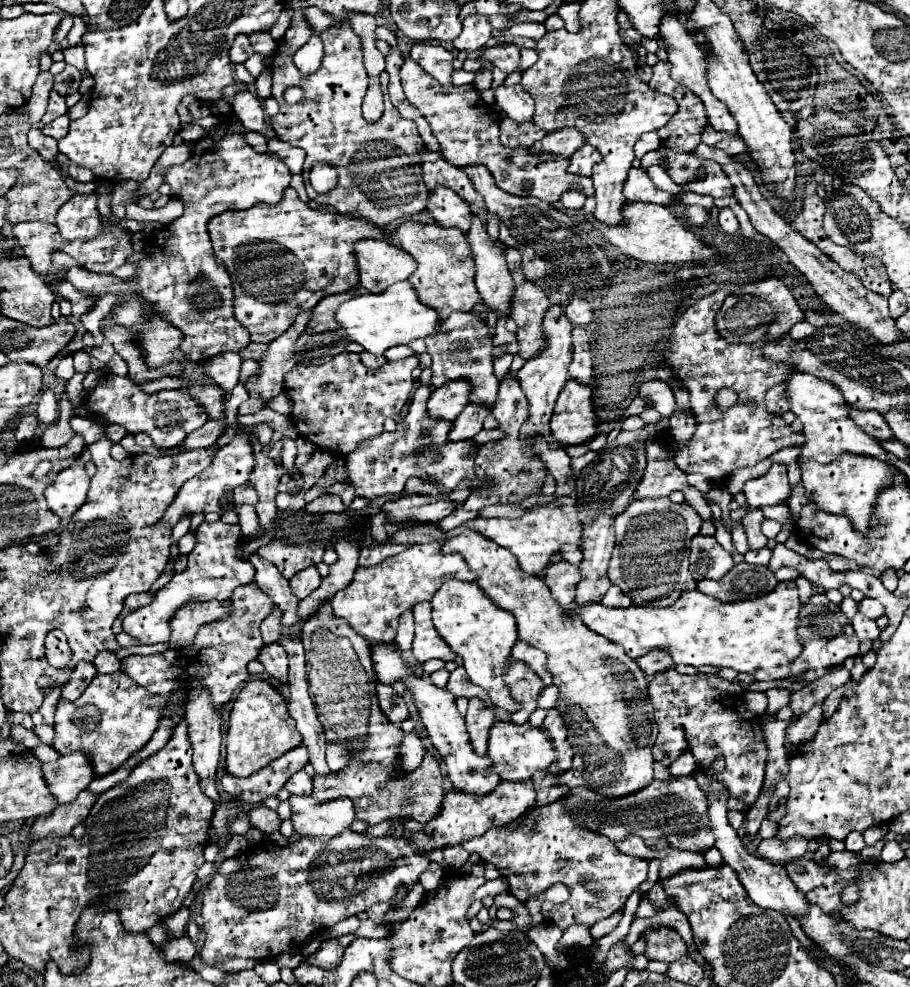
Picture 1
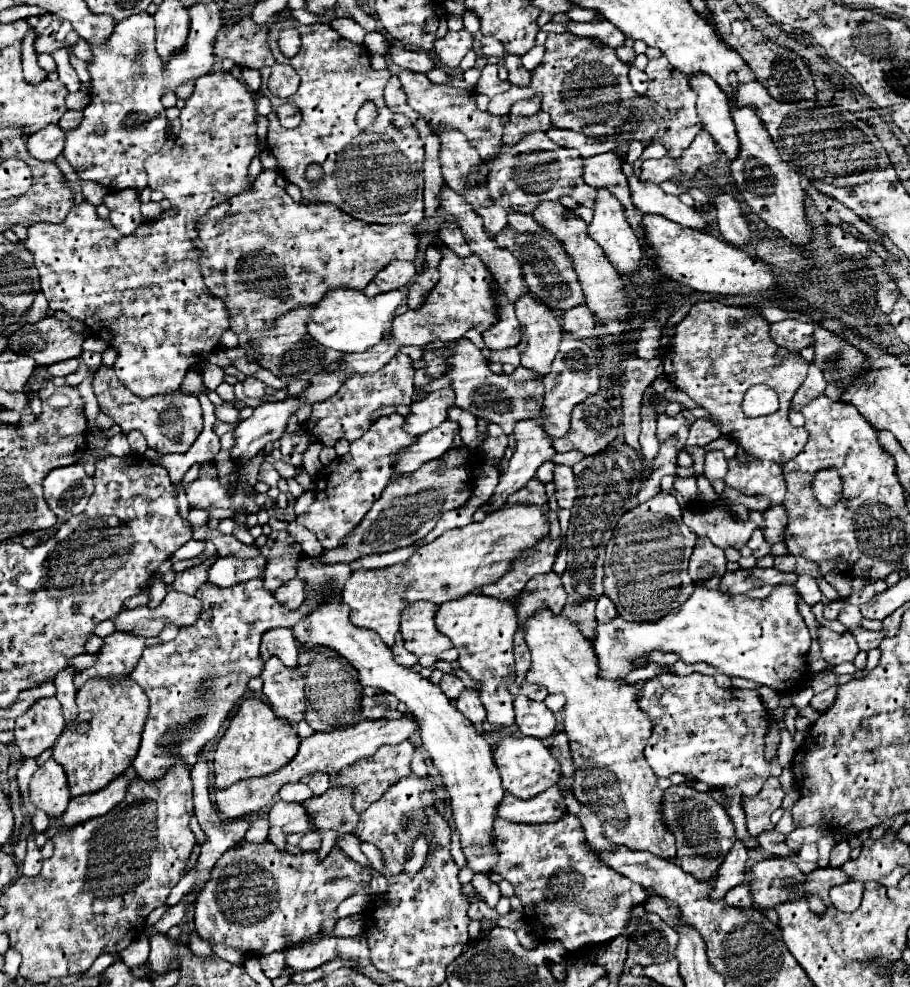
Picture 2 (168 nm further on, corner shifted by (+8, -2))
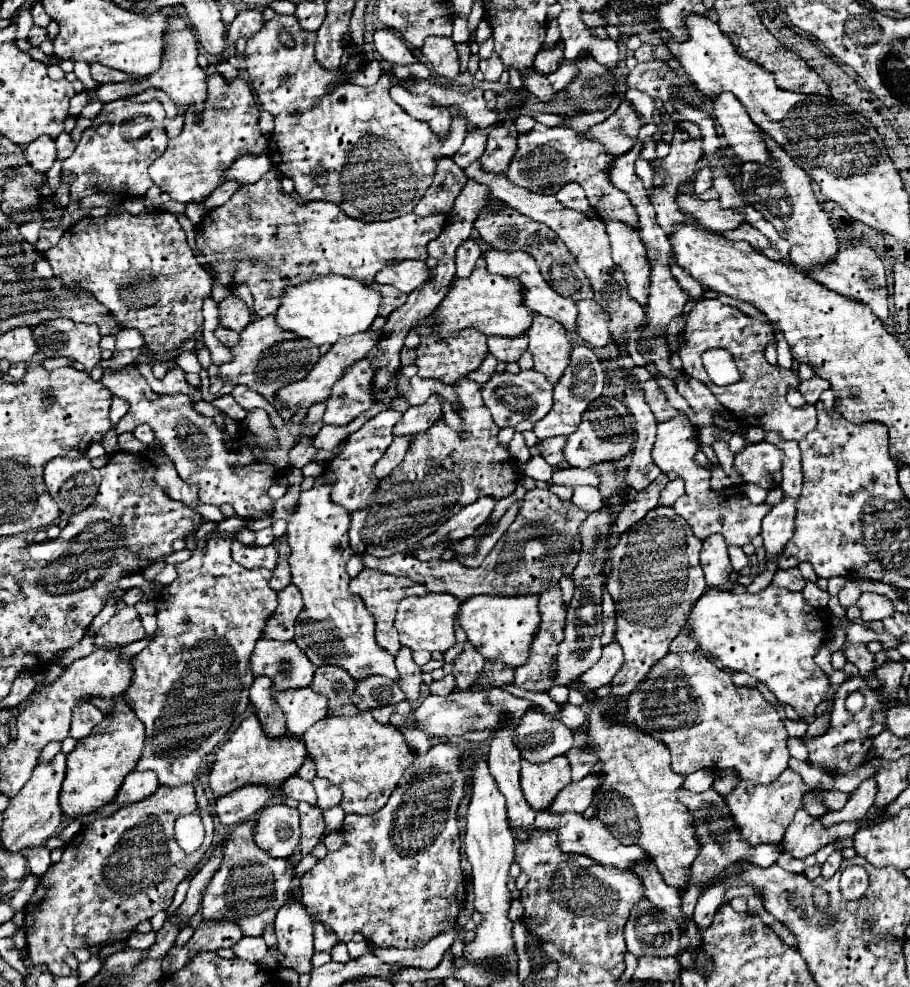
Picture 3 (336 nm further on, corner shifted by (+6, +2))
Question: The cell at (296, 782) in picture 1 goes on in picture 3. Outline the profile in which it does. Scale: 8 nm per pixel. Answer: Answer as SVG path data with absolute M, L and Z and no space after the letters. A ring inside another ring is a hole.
M299 776L287 778L287 780L283 782L281 790L283 790L287 796L291 796L291 798L295 798L295 800L299 800L299 802L307 802L307 804L313 804L313 806L317 804L317 796L315 796L315 790L313 790L311 782L307 782L307 780L299 778Z

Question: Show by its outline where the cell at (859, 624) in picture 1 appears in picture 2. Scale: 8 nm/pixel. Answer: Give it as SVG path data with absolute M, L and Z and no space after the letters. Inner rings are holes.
M847 604L847 606L843 606L841 608L841 612L839 612L839 618L837 618L843 626L847 626L847 628L851 628L851 626L859 626L859 622L863 620L863 616L861 616L861 612L859 612L859 608L857 606L853 606L853 604Z

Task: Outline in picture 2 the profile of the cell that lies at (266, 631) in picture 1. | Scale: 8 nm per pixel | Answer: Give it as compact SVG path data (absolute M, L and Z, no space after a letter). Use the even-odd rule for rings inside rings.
M273 628L263 634L261 640L261 658L267 662L271 656L277 656L287 668L297 668L297 640L293 638L291 628Z

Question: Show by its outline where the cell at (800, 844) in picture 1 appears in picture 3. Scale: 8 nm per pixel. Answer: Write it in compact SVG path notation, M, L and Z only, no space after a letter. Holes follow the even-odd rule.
M823 792L823 804L829 808L829 810L841 810L849 798L849 794L845 792Z

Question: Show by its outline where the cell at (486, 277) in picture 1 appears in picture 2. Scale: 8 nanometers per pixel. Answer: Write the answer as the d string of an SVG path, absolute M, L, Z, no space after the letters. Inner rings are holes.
M497 286L495 300L499 306L499 322L493 328L489 328L487 332L483 332L485 348L489 348L493 352L517 346L517 342L521 342L521 326L515 318L515 308L513 308L513 304L509 304L505 292L499 286Z

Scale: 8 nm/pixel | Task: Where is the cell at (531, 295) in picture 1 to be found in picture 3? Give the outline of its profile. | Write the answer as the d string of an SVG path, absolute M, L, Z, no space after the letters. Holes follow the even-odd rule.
M533 314L533 324L527 330L527 336L529 352L533 354L533 370L545 374L547 380L555 384L569 364L571 342L567 330L551 318Z

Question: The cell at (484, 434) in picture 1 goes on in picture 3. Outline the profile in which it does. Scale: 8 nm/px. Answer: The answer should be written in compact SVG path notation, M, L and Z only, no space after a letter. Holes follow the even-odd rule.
M516 432L513 436L513 440L510 442L508 450L512 453L516 453L512 457L518 462L526 463L531 458L531 453L529 453L528 458L525 458L526 444L525 439L521 432Z

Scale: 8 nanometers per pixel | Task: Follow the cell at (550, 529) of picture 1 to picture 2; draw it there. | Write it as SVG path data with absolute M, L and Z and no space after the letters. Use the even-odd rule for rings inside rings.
M507 504L487 514L483 522L443 532L437 540L421 546L407 562L379 570L355 570L343 586L343 602L351 608L351 622L355 626L375 630L385 646L393 646L399 618L407 604L417 600L441 604L457 600L483 584L497 582L509 572L517 552L535 546L545 534L549 534L549 522L539 506Z

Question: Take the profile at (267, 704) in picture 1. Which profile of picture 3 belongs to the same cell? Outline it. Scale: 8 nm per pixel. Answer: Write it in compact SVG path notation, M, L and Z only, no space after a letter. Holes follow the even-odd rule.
M249 714L237 726L237 730L231 734L231 738L227 742L223 742L221 748L217 750L217 760L209 774L209 788L215 798L225 796L231 790L237 790L239 786L245 786L251 782L269 784L269 786L279 788L283 780L287 780L291 774L297 774L305 756L307 756L307 752L305 752L301 738L295 738L295 736L269 738L267 734L263 734L257 714Z

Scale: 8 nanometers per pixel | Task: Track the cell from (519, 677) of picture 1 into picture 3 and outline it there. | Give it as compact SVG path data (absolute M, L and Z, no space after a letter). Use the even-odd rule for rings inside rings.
M529 708L515 728L515 744L529 762L547 762L573 746L573 732L555 716Z

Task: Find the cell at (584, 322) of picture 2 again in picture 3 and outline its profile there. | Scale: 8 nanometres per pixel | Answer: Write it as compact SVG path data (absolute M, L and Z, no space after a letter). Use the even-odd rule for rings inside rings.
M595 300L577 302L577 310L577 334L595 348L609 344L607 312Z

